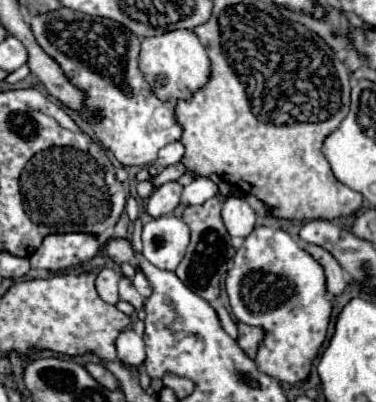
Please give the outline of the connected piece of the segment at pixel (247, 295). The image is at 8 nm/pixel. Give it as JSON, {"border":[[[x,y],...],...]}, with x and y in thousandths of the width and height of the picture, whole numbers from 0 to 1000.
{"border":[[[689,562],[630,622],[620,667],[604,677],[598,711],[620,786],[636,801],[705,821],[705,846],[689,856],[689,876],[678,886],[684,915],[769,955],[822,940],[832,896],[870,841],[886,776],[854,657],[795,617],[758,572]]]}

